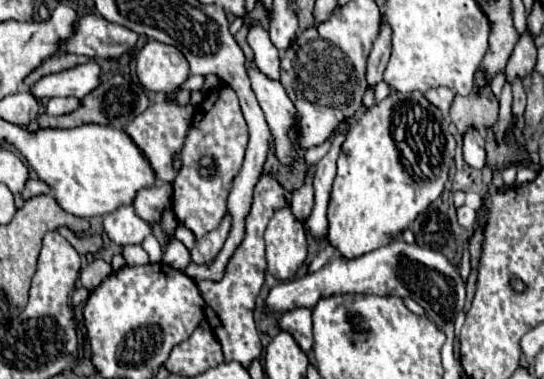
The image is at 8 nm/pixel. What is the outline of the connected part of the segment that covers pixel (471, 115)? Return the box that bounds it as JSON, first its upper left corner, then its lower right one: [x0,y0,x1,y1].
[450,67,498,133]

